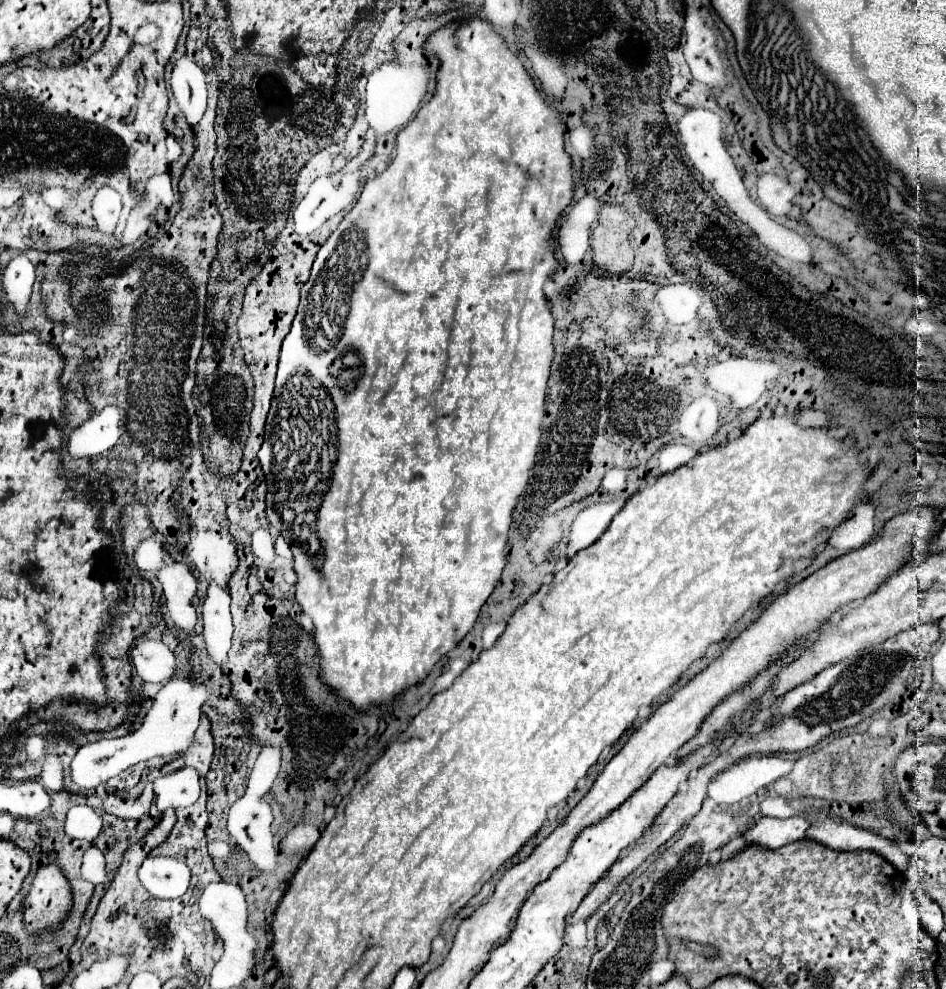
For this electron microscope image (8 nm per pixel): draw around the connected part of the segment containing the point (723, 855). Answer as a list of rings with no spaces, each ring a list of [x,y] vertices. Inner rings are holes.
[[[734,838],[734,840],[730,840],[730,842],[720,850],[720,860],[730,860],[730,858],[734,858],[734,856],[740,854],[746,846],[748,846],[748,842],[746,842],[744,838]]]

